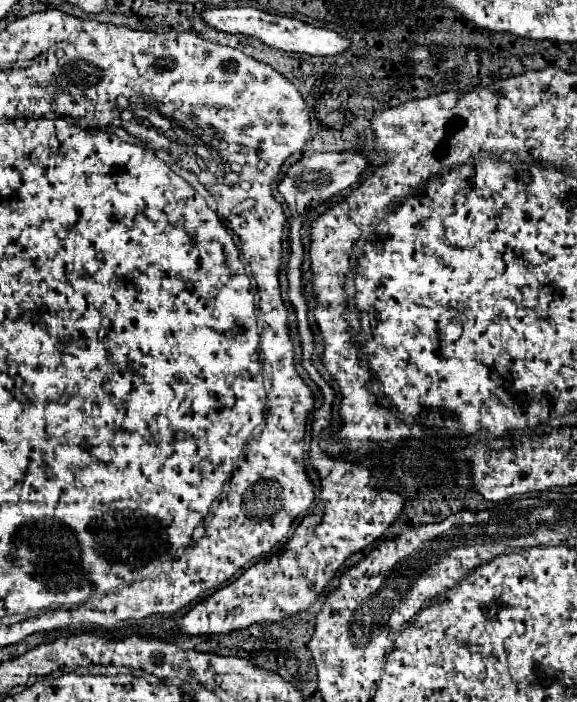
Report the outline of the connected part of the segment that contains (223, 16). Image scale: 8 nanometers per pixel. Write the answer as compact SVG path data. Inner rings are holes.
M213 7L203 11L205 23L225 33L243 33L261 39L265 45L275 49L291 51L291 53L307 53L307 55L339 55L351 47L351 41L341 37L339 33L323 27L311 27L293 17L279 17L267 11L259 11L255 7Z

